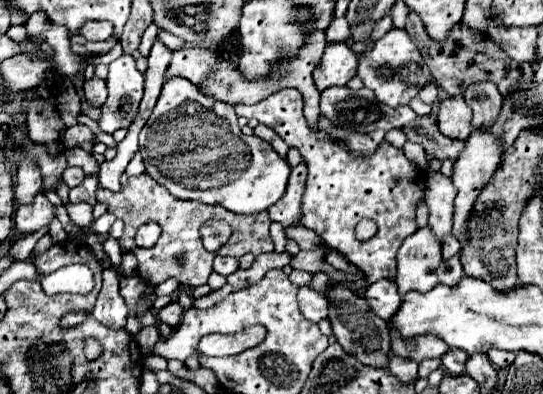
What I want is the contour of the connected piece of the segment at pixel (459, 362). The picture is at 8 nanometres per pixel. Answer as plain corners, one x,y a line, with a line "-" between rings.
449,349
443,357
441,357
441,365
447,369
447,373
451,375
463,375
465,373
465,363
467,363
469,355
465,355
465,351
461,349

